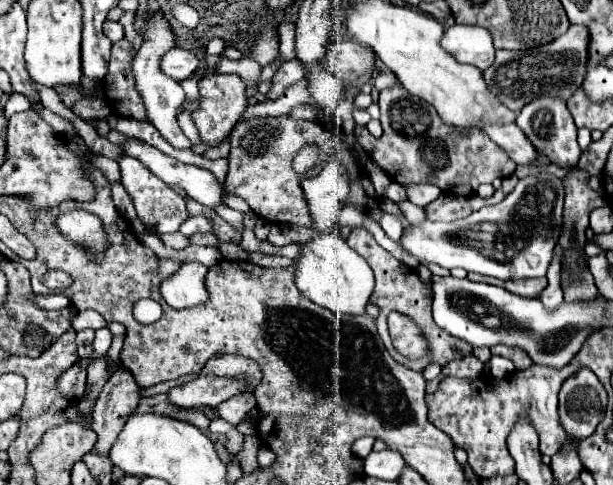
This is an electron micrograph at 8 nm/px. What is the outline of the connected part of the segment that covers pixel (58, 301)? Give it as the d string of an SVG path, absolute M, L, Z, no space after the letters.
M33 295L33 305L53 311L53 309L65 309L71 305L71 301L65 295Z

